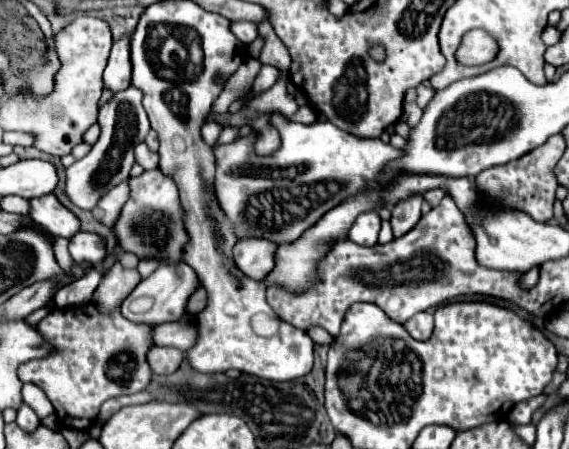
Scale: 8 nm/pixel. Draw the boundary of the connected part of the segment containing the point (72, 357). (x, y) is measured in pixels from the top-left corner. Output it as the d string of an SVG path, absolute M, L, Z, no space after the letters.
M94 302L74 306L74 308L56 308L44 320L40 320L38 330L54 346L56 352L50 358L32 360L32 362L22 364L18 376L22 382L36 384L38 388L44 390L44 394L54 404L60 426L68 426L74 430L88 430L92 426L92 422L96 420L102 402L106 402L108 398L124 396L124 394L136 394L136 392L144 390L152 380L152 370L146 362L146 354L154 346L152 326L134 324L134 322L126 320L120 314L120 306L108 314L96 310Z

